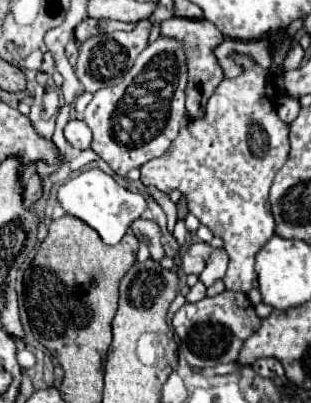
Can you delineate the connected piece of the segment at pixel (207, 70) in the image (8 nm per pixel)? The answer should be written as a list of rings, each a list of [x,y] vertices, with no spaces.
[[[177,16],[169,18],[161,24],[159,36],[177,38],[177,42],[181,42],[181,46],[185,46],[185,58],[187,58],[187,70],[189,70],[189,82],[185,88],[185,94],[187,94],[185,120],[193,122],[193,120],[201,118],[201,114],[205,114],[207,98],[217,88],[217,84],[225,80],[221,66],[217,66],[217,58],[213,58],[213,50],[225,40],[225,36],[209,20],[189,20],[189,18],[177,18]]]

